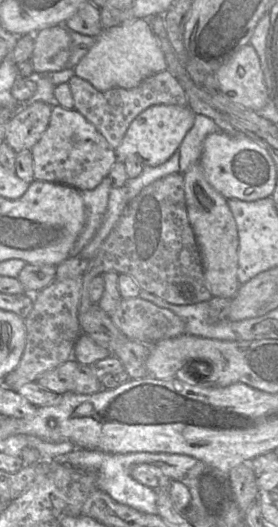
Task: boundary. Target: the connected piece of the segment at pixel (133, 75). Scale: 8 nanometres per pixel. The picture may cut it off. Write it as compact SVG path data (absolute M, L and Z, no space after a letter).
M133 19L103 30L95 38L88 53L73 68L74 75L87 82L95 92L105 92L112 89L135 88L144 79L166 71L164 55L147 20Z

